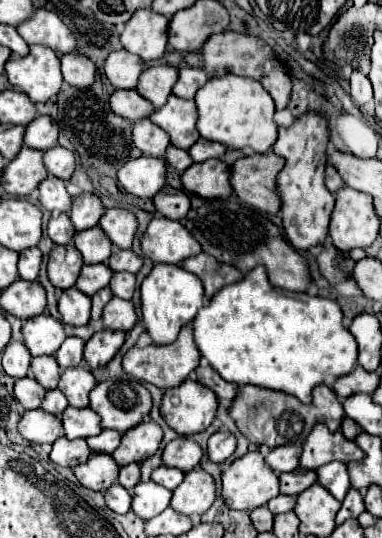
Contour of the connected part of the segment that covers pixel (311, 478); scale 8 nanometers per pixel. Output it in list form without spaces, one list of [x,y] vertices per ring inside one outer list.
[[[294,470],[288,474],[280,474],[280,494],[298,496],[306,488],[310,488],[316,482],[314,470]]]

